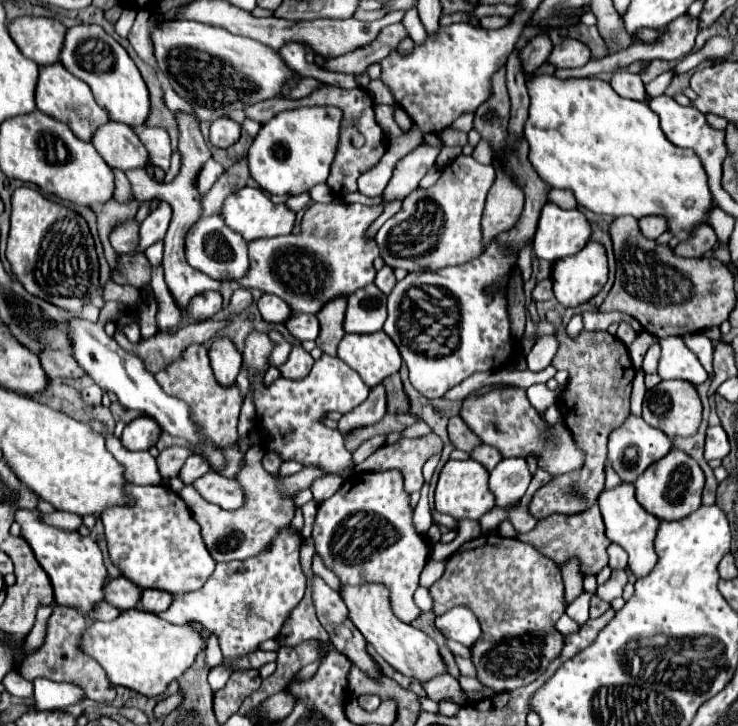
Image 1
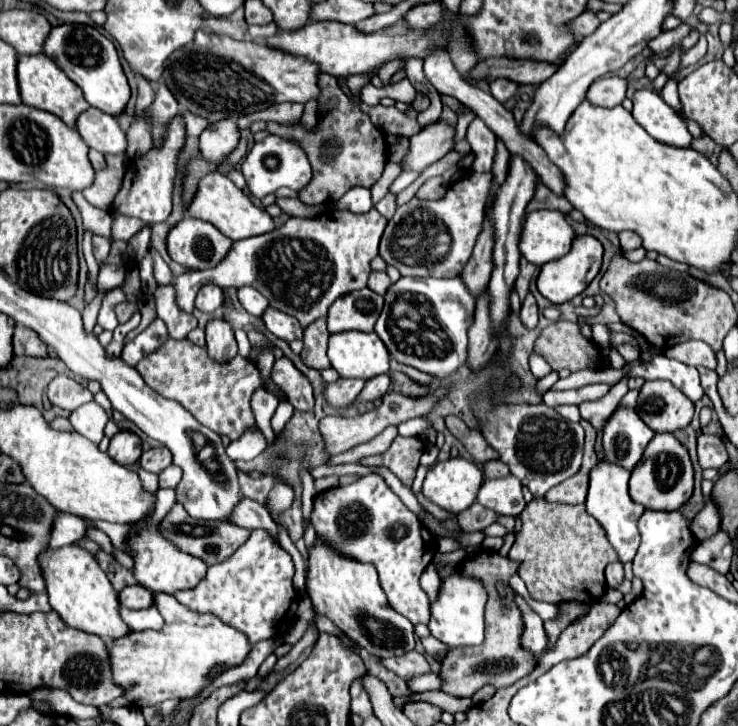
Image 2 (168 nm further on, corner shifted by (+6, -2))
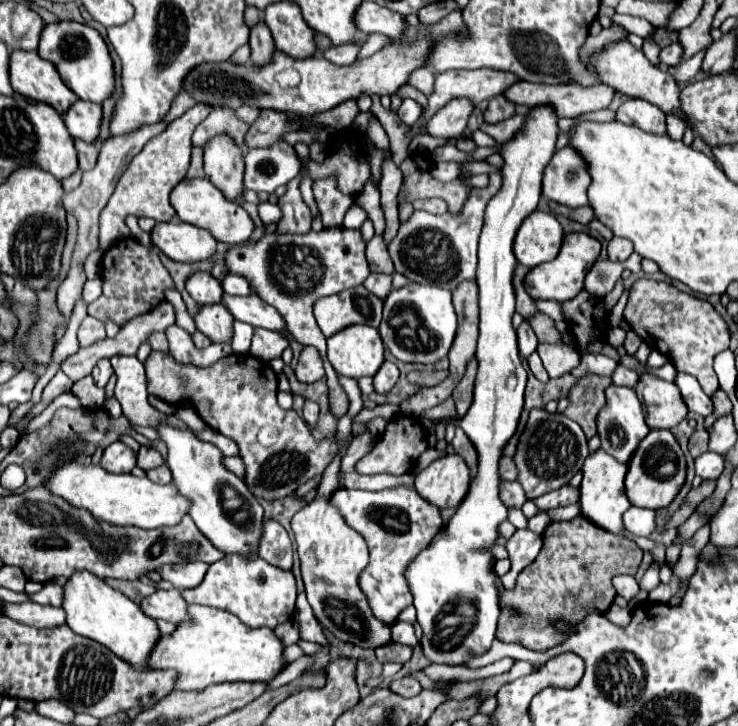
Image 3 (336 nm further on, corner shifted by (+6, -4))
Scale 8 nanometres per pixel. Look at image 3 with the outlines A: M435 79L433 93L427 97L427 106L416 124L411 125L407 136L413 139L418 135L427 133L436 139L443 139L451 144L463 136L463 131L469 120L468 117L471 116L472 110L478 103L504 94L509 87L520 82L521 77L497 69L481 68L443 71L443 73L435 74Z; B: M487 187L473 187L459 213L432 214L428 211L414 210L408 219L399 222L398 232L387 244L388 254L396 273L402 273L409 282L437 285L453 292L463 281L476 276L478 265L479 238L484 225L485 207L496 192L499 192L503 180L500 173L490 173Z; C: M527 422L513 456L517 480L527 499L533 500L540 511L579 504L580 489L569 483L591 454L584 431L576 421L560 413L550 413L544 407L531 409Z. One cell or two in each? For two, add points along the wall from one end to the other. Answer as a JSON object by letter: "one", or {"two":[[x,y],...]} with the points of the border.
{"A":{"two":[[474,106],[466,99],[452,99],[448,101],[426,123],[423,128],[424,132]]},"B":"one","C":{"two":[[568,484],[537,496],[533,500]]}}

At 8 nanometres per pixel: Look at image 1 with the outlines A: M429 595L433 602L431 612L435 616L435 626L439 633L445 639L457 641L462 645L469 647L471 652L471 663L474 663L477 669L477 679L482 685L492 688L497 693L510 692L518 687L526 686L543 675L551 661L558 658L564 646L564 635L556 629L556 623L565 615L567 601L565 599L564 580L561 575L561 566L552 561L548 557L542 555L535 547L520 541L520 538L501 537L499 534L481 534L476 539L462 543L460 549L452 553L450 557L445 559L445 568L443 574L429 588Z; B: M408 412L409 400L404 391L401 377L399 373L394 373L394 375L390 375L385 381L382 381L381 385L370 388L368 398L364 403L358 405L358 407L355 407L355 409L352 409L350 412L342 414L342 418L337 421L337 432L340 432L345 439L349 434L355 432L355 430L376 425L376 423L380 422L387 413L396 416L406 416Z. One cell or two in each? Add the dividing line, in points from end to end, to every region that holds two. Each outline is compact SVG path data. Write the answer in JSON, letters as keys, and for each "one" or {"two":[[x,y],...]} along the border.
{"A":{"two":[[435,617],[454,605],[468,608],[477,618],[481,631],[479,637],[470,648]]},"B":{"two":[[381,385],[385,392],[387,412]]}}

